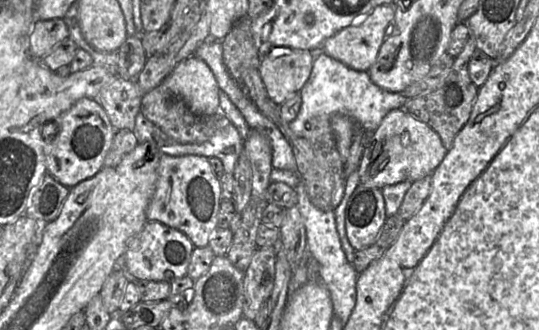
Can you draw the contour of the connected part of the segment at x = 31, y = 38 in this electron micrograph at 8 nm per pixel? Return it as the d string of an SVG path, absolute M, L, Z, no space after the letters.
M61 18L50 20L35 20L28 36L28 51L35 58L43 58L53 47L69 37L68 27Z

